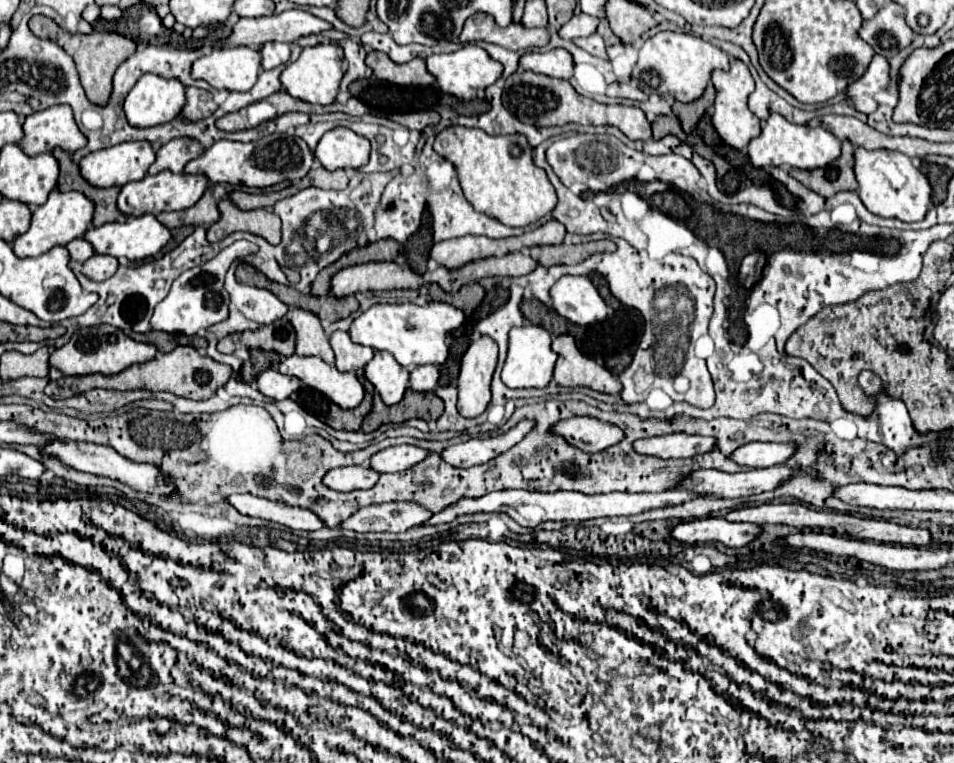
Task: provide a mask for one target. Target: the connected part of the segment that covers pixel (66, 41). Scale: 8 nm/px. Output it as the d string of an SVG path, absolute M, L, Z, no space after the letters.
M33 16L29 20L29 28L35 36L39 38L49 38L53 42L57 42L61 48L65 48L65 52L75 60L77 72L81 76L81 86L85 88L85 94L91 102L95 104L107 104L109 96L111 96L111 80L115 70L119 68L121 62L125 62L137 48L137 44L127 38L121 36L117 32L93 32L93 34L71 34L65 32L63 28L57 26L55 20L47 18L47 16Z

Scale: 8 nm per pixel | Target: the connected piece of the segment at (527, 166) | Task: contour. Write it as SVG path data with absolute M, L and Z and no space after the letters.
M449 126L437 134L435 152L455 164L465 198L473 208L507 226L529 226L557 204L555 188L545 170L535 166L533 148L523 134L491 136L481 128Z

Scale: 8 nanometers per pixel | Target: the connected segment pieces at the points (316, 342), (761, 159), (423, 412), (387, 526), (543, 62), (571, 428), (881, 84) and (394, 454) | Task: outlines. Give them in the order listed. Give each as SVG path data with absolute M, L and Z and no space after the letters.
M291 308L287 312L287 320L293 324L293 328L297 332L297 350L295 352L299 356L319 356L327 364L335 364L335 356L329 346L329 338L325 336L317 314L303 310L303 308Z
M771 114L765 124L761 136L749 142L749 158L753 166L795 166L803 170L815 170L831 164L841 154L841 140L837 140L825 128L811 128L807 124L787 122L781 114Z
M407 390L405 398L395 406L385 406L377 394L373 400L373 410L365 416L361 430L373 432L381 424L405 422L409 418L423 418L433 422L441 416L441 412L443 412L443 400L433 392L425 392L421 396L421 394L413 394L413 390Z
M383 502L361 508L341 528L353 532L405 532L427 522L431 516L431 510L415 502Z
M555 48L549 52L527 52L521 56L519 66L537 74L553 78L571 78L573 76L573 56L565 48Z
M575 416L555 424L555 434L563 436L569 444L583 452L601 452L625 438L625 432L617 424L601 422L591 416Z
M875 56L867 72L847 88L847 94L859 112L871 114L877 108L873 94L885 90L887 84L889 84L889 62L883 56Z
M401 444L385 448L371 458L371 468L377 472L401 472L413 468L429 456L429 450L423 450L413 444Z

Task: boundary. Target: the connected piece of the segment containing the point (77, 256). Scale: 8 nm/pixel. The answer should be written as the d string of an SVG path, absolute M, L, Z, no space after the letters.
M75 238L73 242L67 244L67 250L71 254L71 260L79 260L79 262L85 262L95 254L93 246L85 238Z

